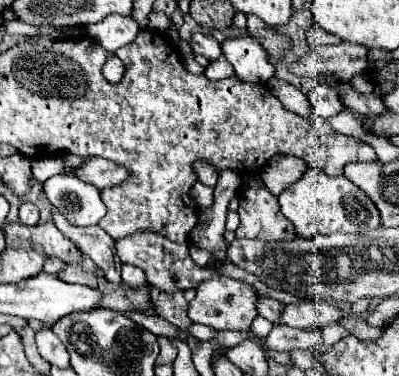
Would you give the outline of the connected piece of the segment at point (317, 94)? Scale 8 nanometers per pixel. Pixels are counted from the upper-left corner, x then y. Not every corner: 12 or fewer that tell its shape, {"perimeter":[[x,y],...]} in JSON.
{"perimeter":[[316,85],[308,101],[324,119],[344,109],[330,85]]}

